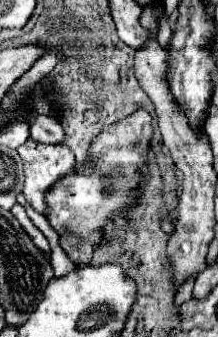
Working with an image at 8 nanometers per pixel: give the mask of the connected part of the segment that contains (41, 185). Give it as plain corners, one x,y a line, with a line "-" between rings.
31,138
17,152
25,162
23,196
39,214
47,216
47,192
75,170
73,152
65,144
39,144

